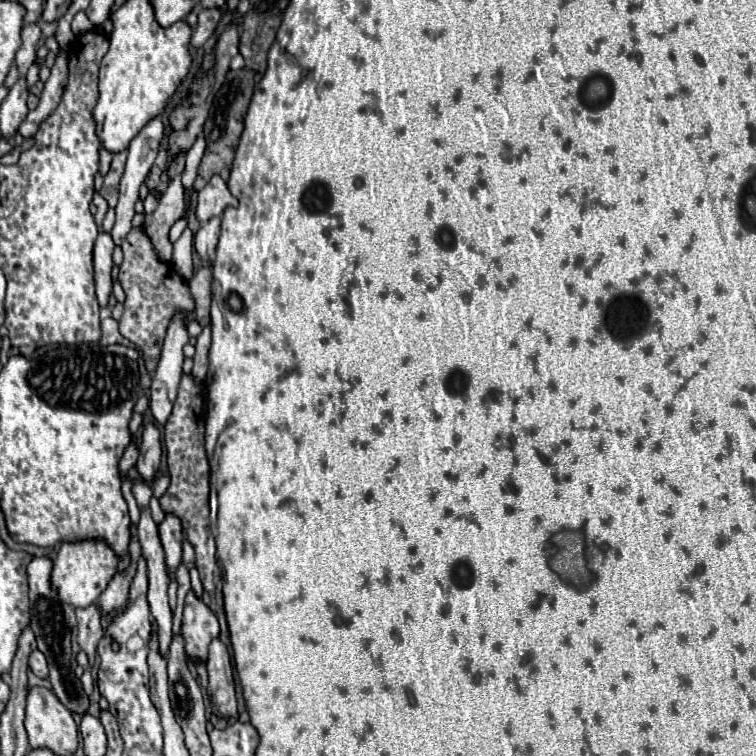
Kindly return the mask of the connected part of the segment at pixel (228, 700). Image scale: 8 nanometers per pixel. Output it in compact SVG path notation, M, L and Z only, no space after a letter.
M215 638L209 644L207 672L209 672L207 694L213 702L213 706L221 712L223 718L235 716L237 714L237 700L235 700L235 682L233 682L231 658L229 658L225 644L219 638Z

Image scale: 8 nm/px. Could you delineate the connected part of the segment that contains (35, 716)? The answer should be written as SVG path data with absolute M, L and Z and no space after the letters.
M35 686L29 690L25 706L25 730L31 748L49 748L55 754L71 754L77 748L77 724L49 688Z

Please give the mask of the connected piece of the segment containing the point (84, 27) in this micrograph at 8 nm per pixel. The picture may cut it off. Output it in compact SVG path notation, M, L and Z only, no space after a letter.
M77 12L75 18L73 18L73 22L71 22L71 28L73 28L73 34L75 34L75 36L81 36L81 34L93 30L93 24L91 24L89 18L85 16L85 12Z

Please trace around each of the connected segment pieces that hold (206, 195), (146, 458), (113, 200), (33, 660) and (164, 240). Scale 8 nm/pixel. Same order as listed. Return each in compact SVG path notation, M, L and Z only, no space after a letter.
M213 176L209 184L199 190L197 196L197 218L201 222L211 220L213 216L221 216L227 206L237 206L237 198L229 192L227 182L221 176Z
M149 422L149 424L145 424L143 434L141 434L139 460L137 460L137 470L139 470L139 474L149 484L153 484L155 472L159 470L161 454L163 454L163 448L161 448L161 430L153 422Z
M119 152L119 154L113 156L111 170L107 172L107 176L103 180L103 186L99 190L99 194L109 202L109 208L115 208L115 204L117 204L117 198L119 198L119 180L121 180L123 170L125 170L125 160L127 160L127 152Z
M35 650L35 652L31 654L31 658L29 658L29 668L33 670L33 674L35 674L37 678L47 678L47 676L49 676L47 660L45 660L45 656L43 656L39 650Z
M177 176L163 192L155 212L147 214L143 222L149 238L153 240L155 250L159 252L159 258L165 262L171 260L171 252L173 252L173 244L169 240L169 228L173 226L175 220L183 216L183 212L185 212L183 186L181 186L181 176Z

